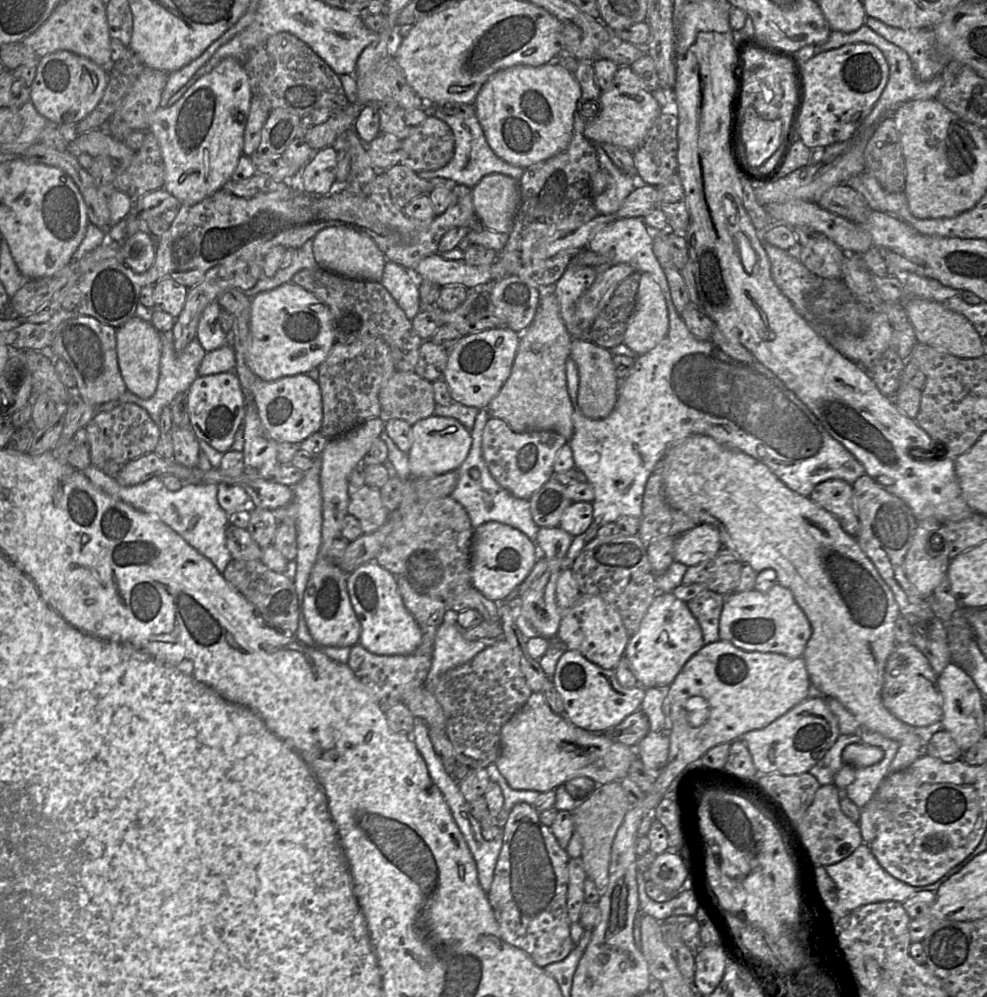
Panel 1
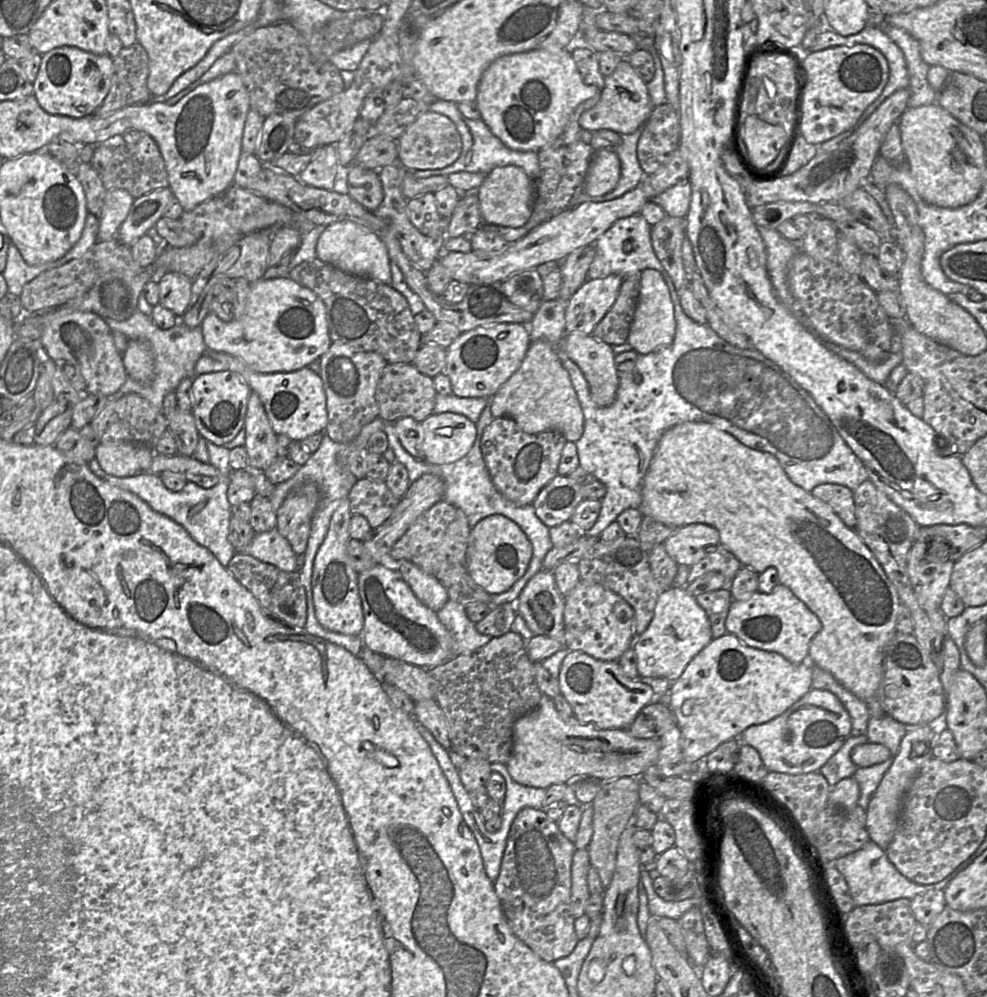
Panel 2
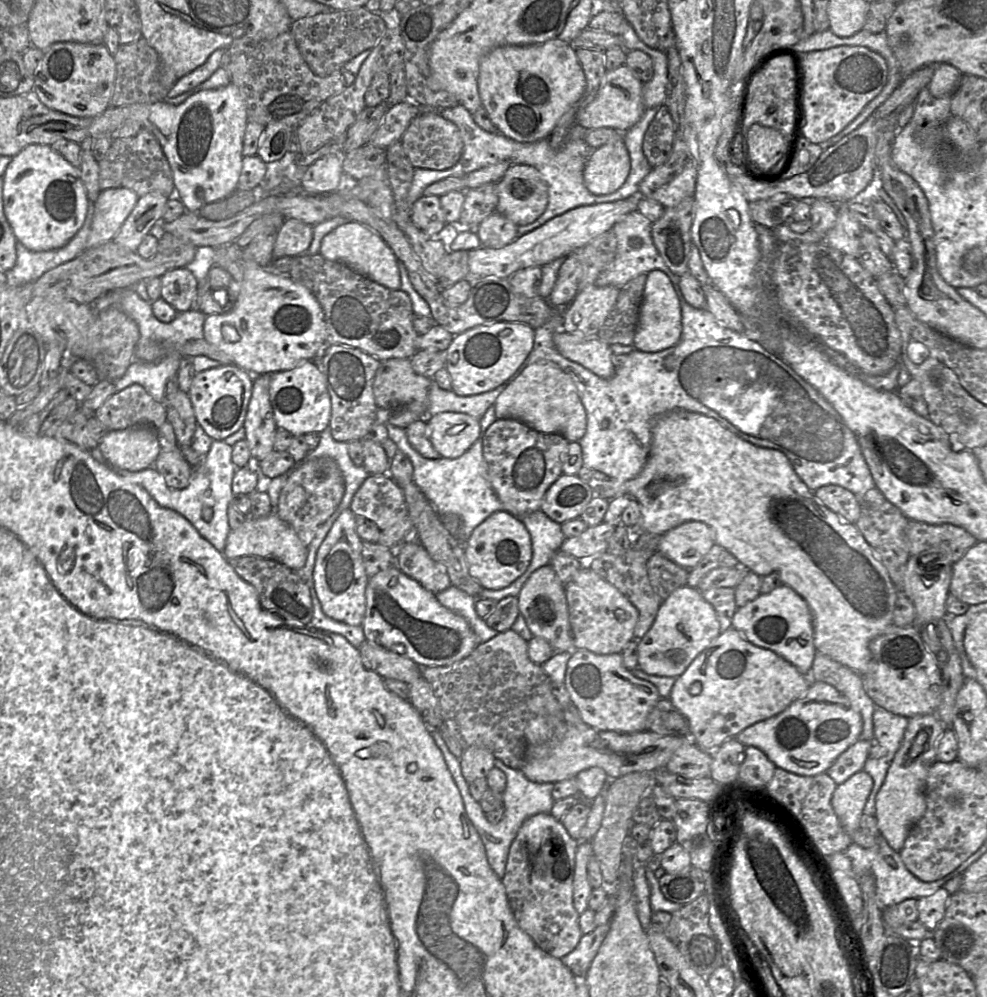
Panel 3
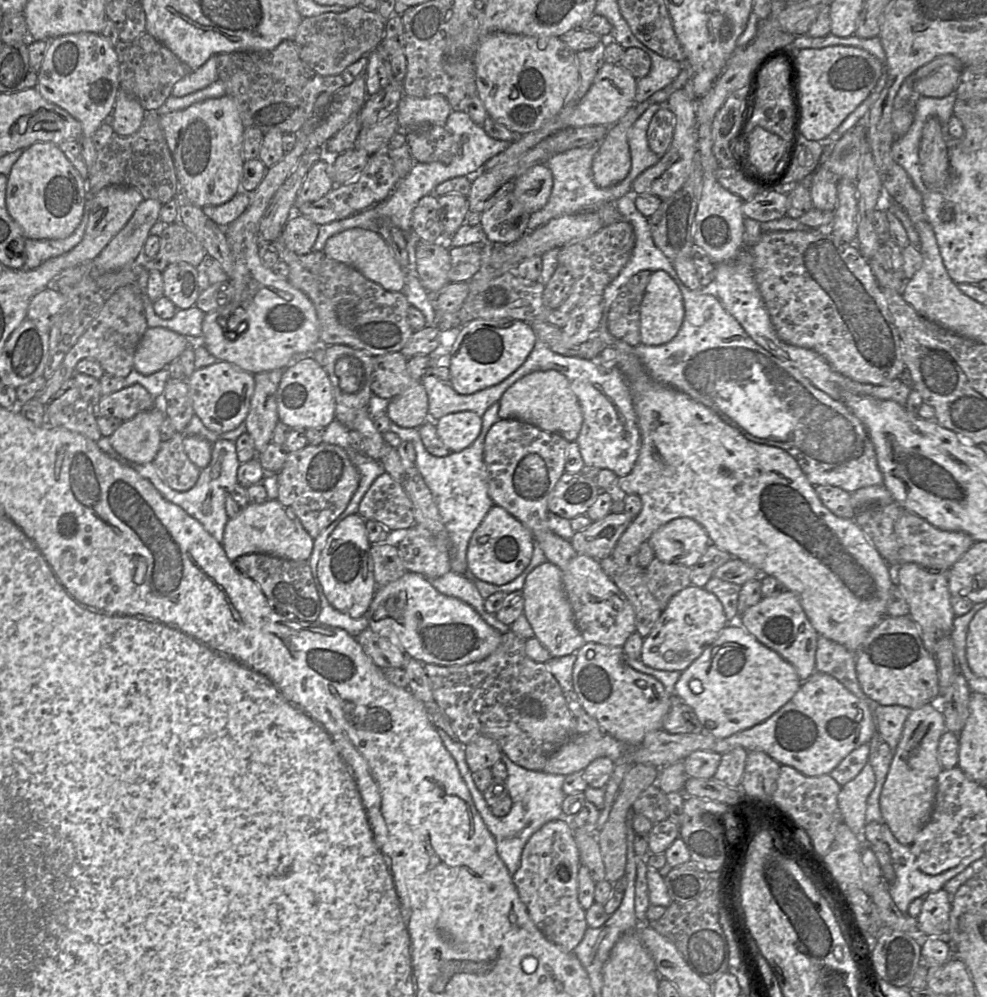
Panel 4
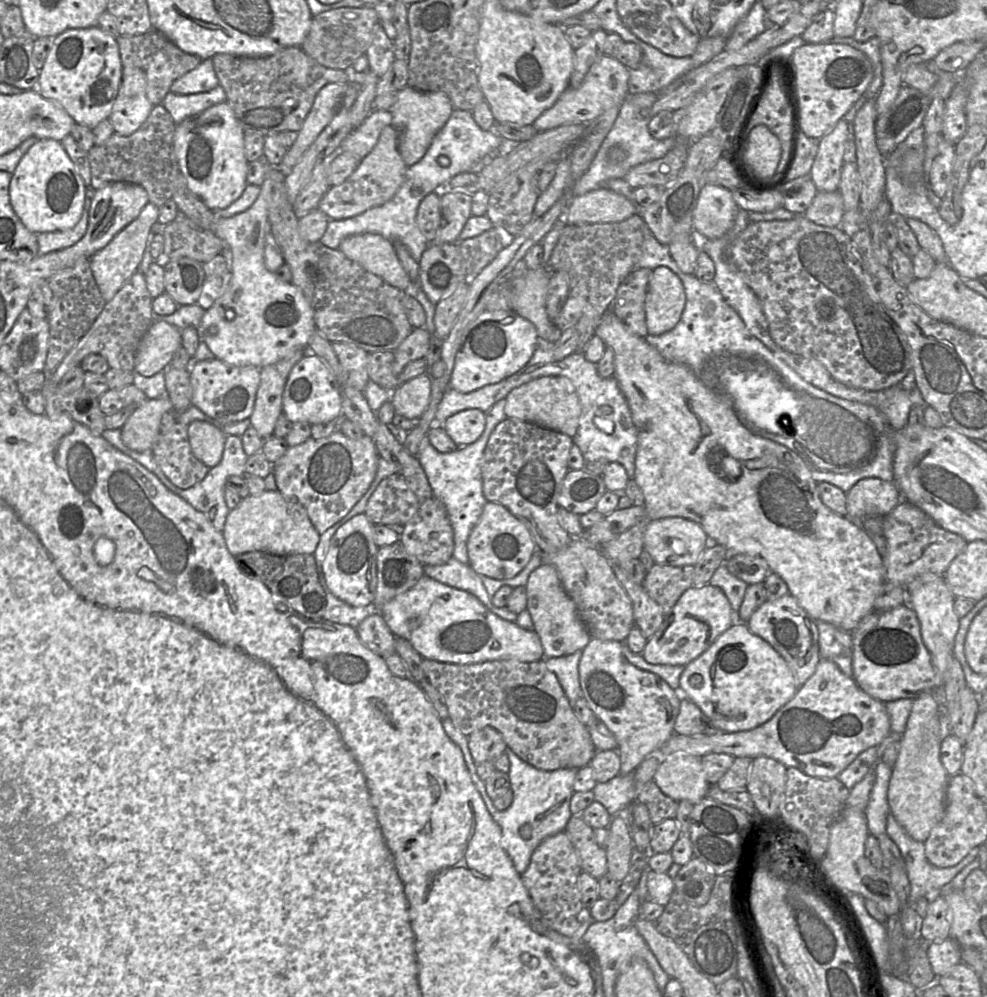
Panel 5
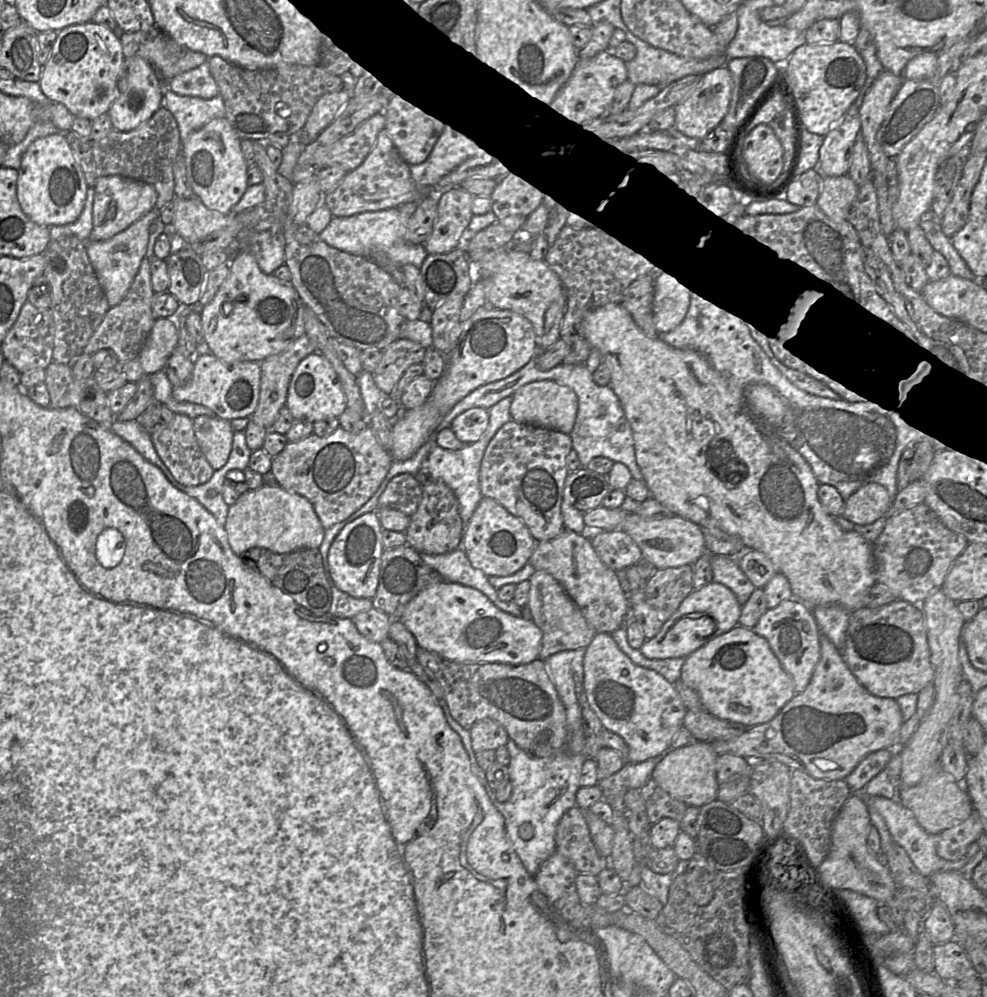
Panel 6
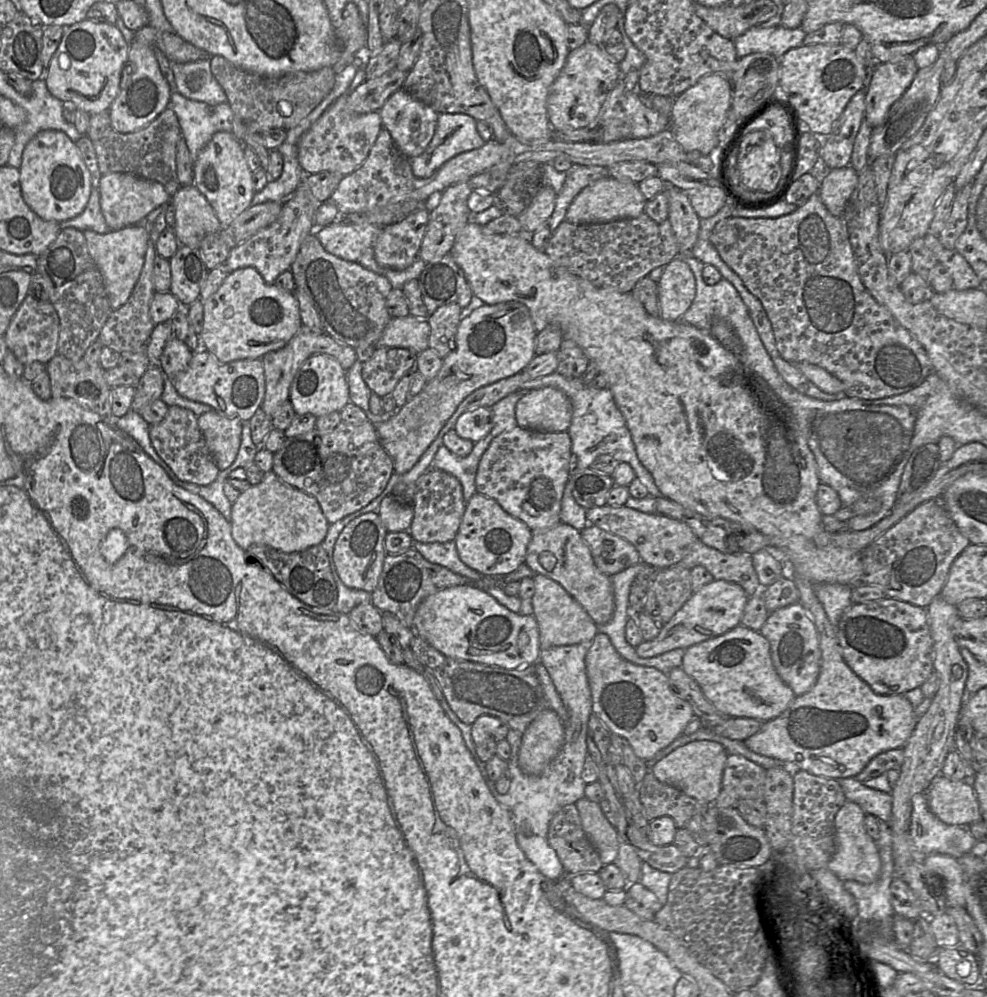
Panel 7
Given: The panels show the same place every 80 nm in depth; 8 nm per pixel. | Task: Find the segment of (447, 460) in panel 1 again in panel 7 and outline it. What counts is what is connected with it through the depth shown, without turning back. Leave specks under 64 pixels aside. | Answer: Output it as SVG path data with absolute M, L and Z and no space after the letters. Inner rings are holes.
M489 407L466 411L457 419L454 429L463 439L477 442L483 439L494 425L494 415Z

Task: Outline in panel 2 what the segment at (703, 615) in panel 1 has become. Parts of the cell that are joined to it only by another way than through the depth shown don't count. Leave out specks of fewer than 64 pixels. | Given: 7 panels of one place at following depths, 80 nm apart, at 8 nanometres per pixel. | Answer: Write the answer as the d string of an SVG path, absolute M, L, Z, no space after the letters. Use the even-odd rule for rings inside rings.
M722 588L701 594L695 599L708 616L713 639L725 635L727 633L725 622L733 602L731 591L728 588Z

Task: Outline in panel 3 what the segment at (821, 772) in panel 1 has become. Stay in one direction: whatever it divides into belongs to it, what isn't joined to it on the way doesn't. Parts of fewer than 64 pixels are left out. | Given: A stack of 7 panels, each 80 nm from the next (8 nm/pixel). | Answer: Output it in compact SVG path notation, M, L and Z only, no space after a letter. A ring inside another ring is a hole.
M857 740L847 748L826 771L833 781L840 785L855 773L861 771L874 741Z

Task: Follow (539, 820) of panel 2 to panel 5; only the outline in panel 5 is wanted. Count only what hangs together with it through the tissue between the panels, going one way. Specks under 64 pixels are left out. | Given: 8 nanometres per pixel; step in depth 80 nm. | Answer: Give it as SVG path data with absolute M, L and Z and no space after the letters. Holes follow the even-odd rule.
M564 831L543 840L534 850L529 866L521 874L529 896L546 924L569 939L582 939L588 927L595 922L581 901L579 876L580 858Z

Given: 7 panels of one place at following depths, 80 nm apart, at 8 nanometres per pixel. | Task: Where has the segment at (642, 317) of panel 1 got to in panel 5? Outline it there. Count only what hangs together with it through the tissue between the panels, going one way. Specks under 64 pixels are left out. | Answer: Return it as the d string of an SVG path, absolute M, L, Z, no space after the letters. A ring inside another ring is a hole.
M669 268L653 270L645 300L646 325L649 335L661 335L680 321L686 304L681 279Z

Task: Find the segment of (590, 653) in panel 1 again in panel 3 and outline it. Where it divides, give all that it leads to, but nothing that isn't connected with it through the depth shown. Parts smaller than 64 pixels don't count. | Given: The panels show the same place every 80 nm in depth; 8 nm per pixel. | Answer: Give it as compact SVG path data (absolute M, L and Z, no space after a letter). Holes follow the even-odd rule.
M582 566L564 585L564 591L575 649L585 649L598 655L622 653L627 644L635 639L634 629L638 621L637 609L627 597L587 566Z

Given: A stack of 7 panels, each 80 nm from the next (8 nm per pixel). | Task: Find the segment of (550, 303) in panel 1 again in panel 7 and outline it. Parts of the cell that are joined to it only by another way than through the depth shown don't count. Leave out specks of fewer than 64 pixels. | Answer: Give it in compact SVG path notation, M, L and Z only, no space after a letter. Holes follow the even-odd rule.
M545 386L527 390L515 408L519 426L545 431L567 431L571 424L573 406L561 389Z

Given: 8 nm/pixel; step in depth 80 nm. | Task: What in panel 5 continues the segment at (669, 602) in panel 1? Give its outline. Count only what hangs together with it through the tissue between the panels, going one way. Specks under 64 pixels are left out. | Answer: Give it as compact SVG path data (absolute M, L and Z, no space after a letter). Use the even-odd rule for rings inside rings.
M709 583L693 586L680 597L662 626L647 640L641 655L650 664L687 666L702 655L716 639L734 624L736 613L724 592Z

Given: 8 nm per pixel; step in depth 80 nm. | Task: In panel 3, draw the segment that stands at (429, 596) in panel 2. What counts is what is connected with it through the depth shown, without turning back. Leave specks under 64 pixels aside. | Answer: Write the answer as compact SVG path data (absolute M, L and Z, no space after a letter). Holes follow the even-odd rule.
M420 541L403 542L395 550L398 568L426 590L436 595L451 585L446 568L430 557Z

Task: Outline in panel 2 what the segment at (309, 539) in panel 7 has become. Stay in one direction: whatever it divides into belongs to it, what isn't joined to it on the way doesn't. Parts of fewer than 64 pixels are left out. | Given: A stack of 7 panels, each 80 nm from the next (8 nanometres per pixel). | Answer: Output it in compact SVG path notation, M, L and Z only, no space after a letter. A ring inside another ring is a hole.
M276 528L255 534L245 553L285 572L295 571L297 565L298 555Z

